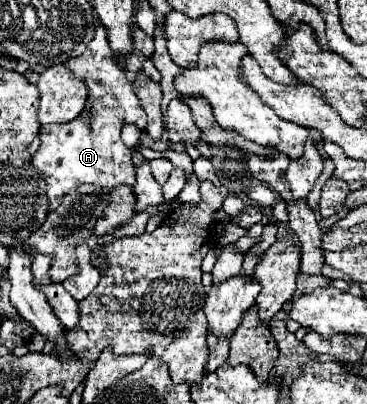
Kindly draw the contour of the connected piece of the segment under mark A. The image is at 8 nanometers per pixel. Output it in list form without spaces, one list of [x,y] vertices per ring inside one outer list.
[[[99,22],[95,24],[95,38],[87,46],[87,50],[79,58],[69,58],[63,64],[77,78],[81,76],[85,80],[89,98],[85,110],[75,120],[67,124],[41,126],[41,148],[31,158],[31,164],[45,178],[49,210],[55,210],[69,190],[75,190],[83,184],[99,188],[115,188],[119,184],[133,186],[137,176],[129,148],[121,142],[109,144],[109,140],[121,140],[119,130],[123,124],[147,124],[147,114],[133,92],[127,70],[119,64],[117,54],[109,48],[107,32]]]

